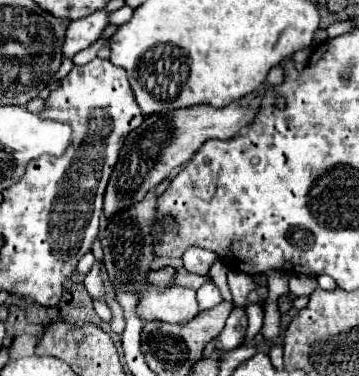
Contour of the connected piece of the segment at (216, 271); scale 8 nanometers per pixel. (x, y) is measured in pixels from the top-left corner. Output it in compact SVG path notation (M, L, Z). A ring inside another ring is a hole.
M218 258L210 268L209 275L213 278L212 281L220 289L220 293L225 301L232 301L232 294L227 284L228 267Z

